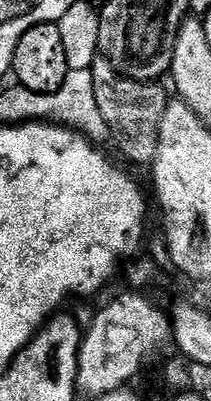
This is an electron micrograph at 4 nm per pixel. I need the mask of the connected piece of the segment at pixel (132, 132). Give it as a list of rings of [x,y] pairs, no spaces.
[[[103,51],[94,53],[90,70],[93,75],[95,100],[98,101],[103,120],[109,126],[111,142],[116,143],[117,149],[130,162],[151,164],[156,158],[158,125],[162,121],[162,113],[169,105],[170,96],[160,88],[159,82],[143,83],[119,75]]]

